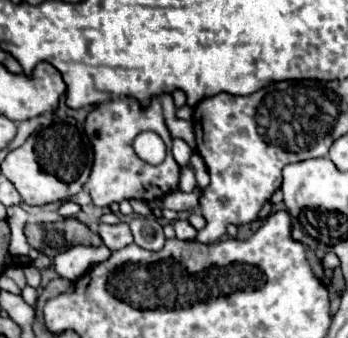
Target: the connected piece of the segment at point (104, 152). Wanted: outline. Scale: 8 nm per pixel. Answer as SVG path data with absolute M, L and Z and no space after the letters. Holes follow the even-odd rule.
M118 97L108 103L100 103L88 113L84 121L86 135L90 145L94 147L94 163L90 171L90 179L86 183L88 193L98 207L108 207L110 203L120 203L124 199L142 199L146 203L162 199L170 191L178 189L180 165L172 157L172 137L162 117L162 105L158 99L152 99L148 109L142 109L136 99ZM142 131L156 131L160 133L162 141L168 147L168 155L160 165L146 165L132 149L132 141Z

